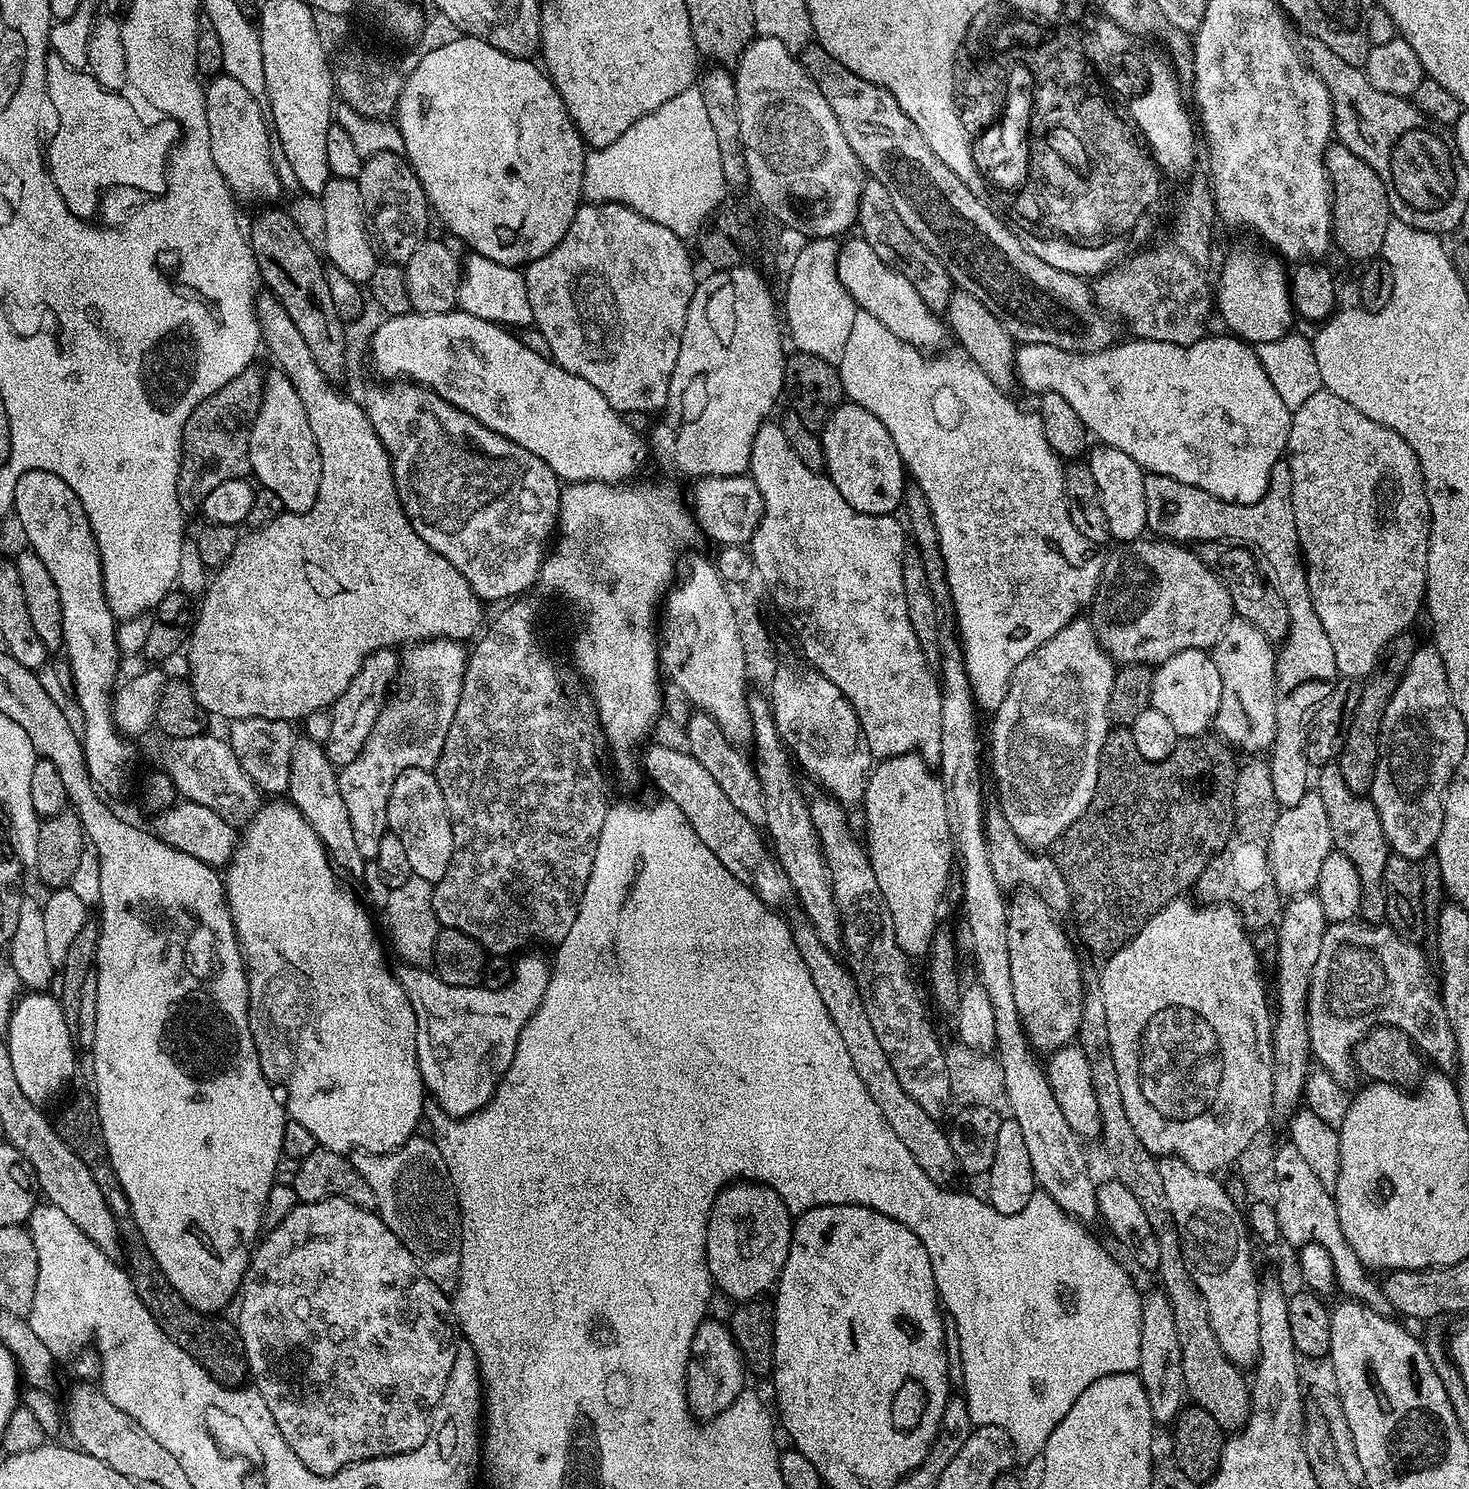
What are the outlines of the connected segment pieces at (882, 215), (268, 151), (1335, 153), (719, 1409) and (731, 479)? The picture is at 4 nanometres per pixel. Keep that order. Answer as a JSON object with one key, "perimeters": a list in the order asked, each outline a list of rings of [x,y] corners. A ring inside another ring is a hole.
{"perimeters":[[[[871,178],[865,179],[862,194],[858,202],[856,224],[860,228],[859,235],[888,264],[889,268],[896,268],[918,290],[918,296],[926,302],[926,306],[937,314],[948,311],[948,299],[951,298],[954,285],[944,269],[943,260],[938,259],[925,244],[898,218],[898,210],[894,210],[894,202],[890,198],[890,190],[882,186],[882,182]]],[[[217,74],[204,89],[206,126],[210,130],[210,155],[237,201],[276,202],[282,193],[281,175],[276,172],[274,136],[261,101],[238,78]]],[[[1339,142],[1328,146],[1324,156],[1328,180],[1332,183],[1332,226],[1334,244],[1352,260],[1368,262],[1380,256],[1382,238],[1388,233],[1390,223],[1390,201],[1388,191],[1374,170],[1362,158]]],[[[705,1318],[694,1334],[692,1352],[688,1355],[686,1404],[691,1415],[697,1421],[707,1422],[722,1414],[745,1391],[744,1376],[746,1377],[744,1359],[740,1356],[740,1348],[732,1336],[731,1327],[727,1323],[719,1324],[712,1318]]],[[[751,475],[738,476],[702,476],[695,481],[692,488],[690,511],[698,525],[716,543],[716,546],[730,544],[747,545],[752,539],[754,530],[764,512],[764,502],[760,499],[758,486]]]]}

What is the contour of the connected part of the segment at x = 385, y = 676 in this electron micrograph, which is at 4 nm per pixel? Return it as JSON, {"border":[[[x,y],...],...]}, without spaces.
{"border":[[[379,648],[377,652],[371,652],[364,659],[364,664],[358,670],[358,674],[354,674],[350,686],[346,686],[344,693],[336,699],[336,703],[330,709],[333,717],[326,751],[332,764],[343,766],[358,758],[358,754],[366,746],[366,738],[370,738],[372,723],[380,713],[381,701],[385,699],[384,691],[391,686],[395,676],[397,679],[398,656],[393,649]]]}

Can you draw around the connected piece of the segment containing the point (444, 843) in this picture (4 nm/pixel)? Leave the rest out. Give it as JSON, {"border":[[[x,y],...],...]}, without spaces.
{"border":[[[427,768],[402,770],[402,774],[394,778],[394,790],[390,790],[386,814],[388,831],[398,834],[398,838],[402,838],[402,846],[406,846],[412,875],[433,882],[440,880],[442,874],[446,874],[446,866],[450,866],[454,834],[450,826],[448,807],[436,781],[435,771]]]}

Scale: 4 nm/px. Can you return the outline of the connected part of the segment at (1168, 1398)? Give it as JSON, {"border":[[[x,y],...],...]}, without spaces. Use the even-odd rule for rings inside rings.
{"border":[[[1155,1290],[1143,1297],[1142,1310],[1142,1342],[1140,1343],[1140,1367],[1138,1375],[1146,1390],[1146,1398],[1150,1398],[1150,1410],[1153,1421],[1157,1425],[1171,1425],[1176,1415],[1186,1404],[1186,1389],[1182,1374],[1182,1354],[1178,1342],[1178,1326],[1174,1326],[1174,1310],[1170,1310],[1170,1302],[1163,1291]]]}

